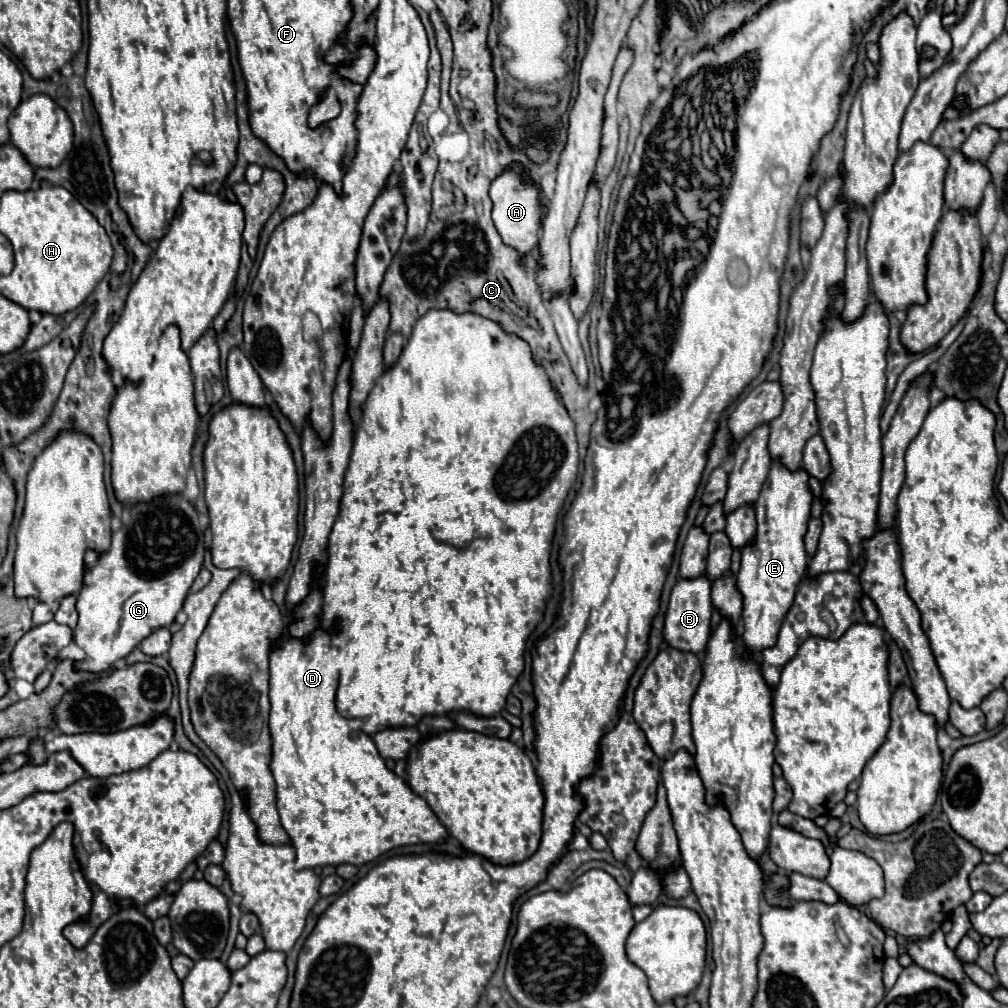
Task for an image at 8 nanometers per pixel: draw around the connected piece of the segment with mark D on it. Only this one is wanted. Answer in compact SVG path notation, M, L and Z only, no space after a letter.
M287 616L285 618L285 628L283 634L279 638L273 640L271 652L269 652L269 700L271 700L271 714L269 714L269 730L271 730L271 740L273 740L273 756L271 756L271 772L277 784L277 808L279 808L279 816L281 816L281 824L285 828L285 832L291 838L291 844L297 850L297 860L295 860L295 868L297 870L305 870L305 868L317 868L317 866L339 866L339 864L365 864L375 860L377 856L381 856L383 852L397 848L397 846L407 846L407 844L421 844L421 842L439 842L447 836L445 826L439 822L439 818L433 814L433 810L429 808L429 804L417 796L395 772L391 772L385 766L385 760L379 756L377 746L373 742L373 738L369 734L365 734L361 730L361 722L353 720L353 718L345 718L337 712L335 708L335 692L339 690L339 668L335 666L335 658L337 658L337 648L333 646L333 634L325 632L321 628L321 624L305 638L293 638L289 636L287 626L291 626L293 622L297 622L297 618Z

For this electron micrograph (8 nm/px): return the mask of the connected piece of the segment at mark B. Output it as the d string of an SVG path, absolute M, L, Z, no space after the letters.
M705 574L697 576L697 580L679 578L679 582L675 584L671 592L671 602L667 610L667 620L665 620L665 630L663 630L665 642L683 652L701 654L705 650L709 632L711 632L711 612L713 612L711 580Z

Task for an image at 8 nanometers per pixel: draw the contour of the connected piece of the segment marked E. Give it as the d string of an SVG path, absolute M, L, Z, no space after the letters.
M773 460L769 476L763 490L755 502L757 532L751 544L743 546L741 568L737 574L737 586L743 594L743 622L745 632L741 636L747 650L763 650L777 642L777 632L781 620L793 604L793 596L801 578L807 572L807 552L803 546L805 528L811 516L813 494L809 488L809 474L799 470L789 470L781 460Z

